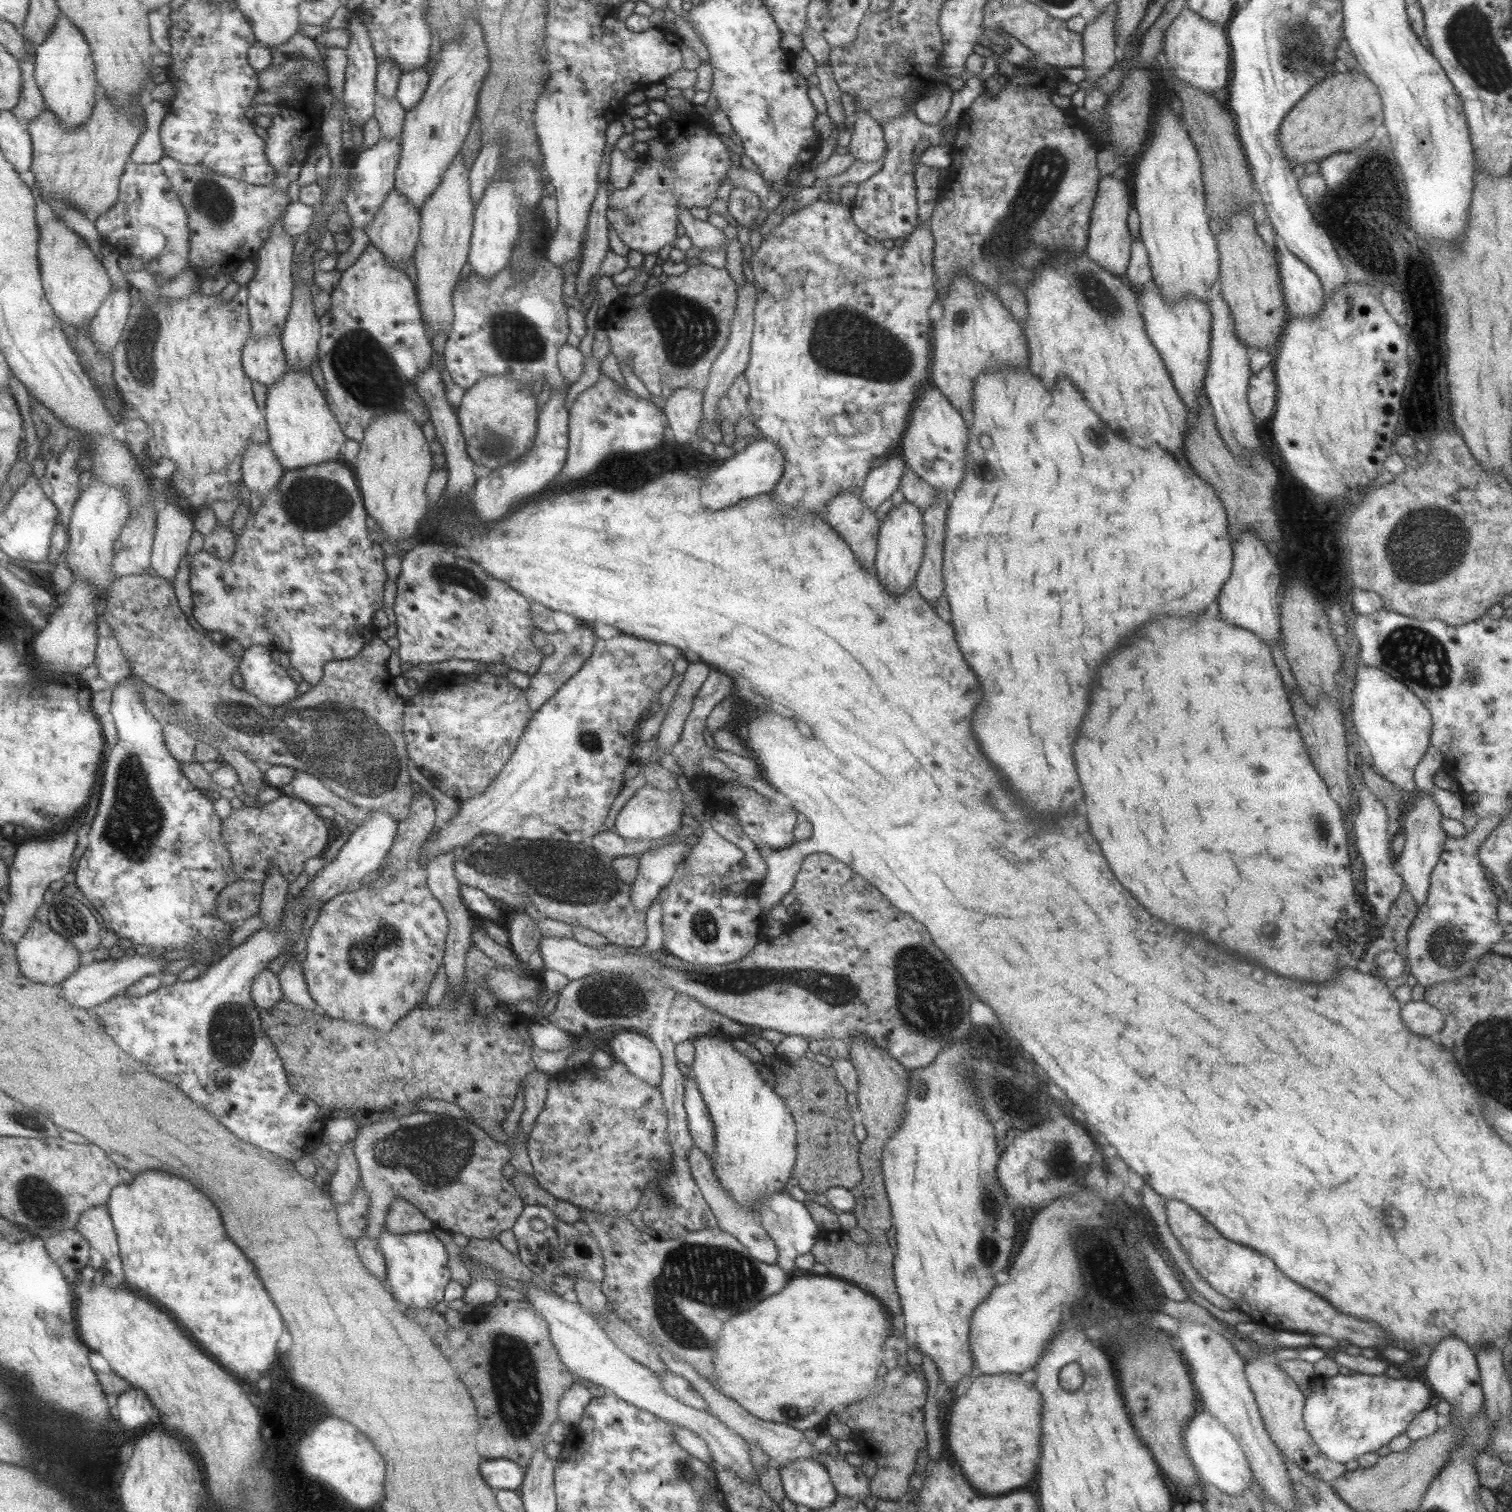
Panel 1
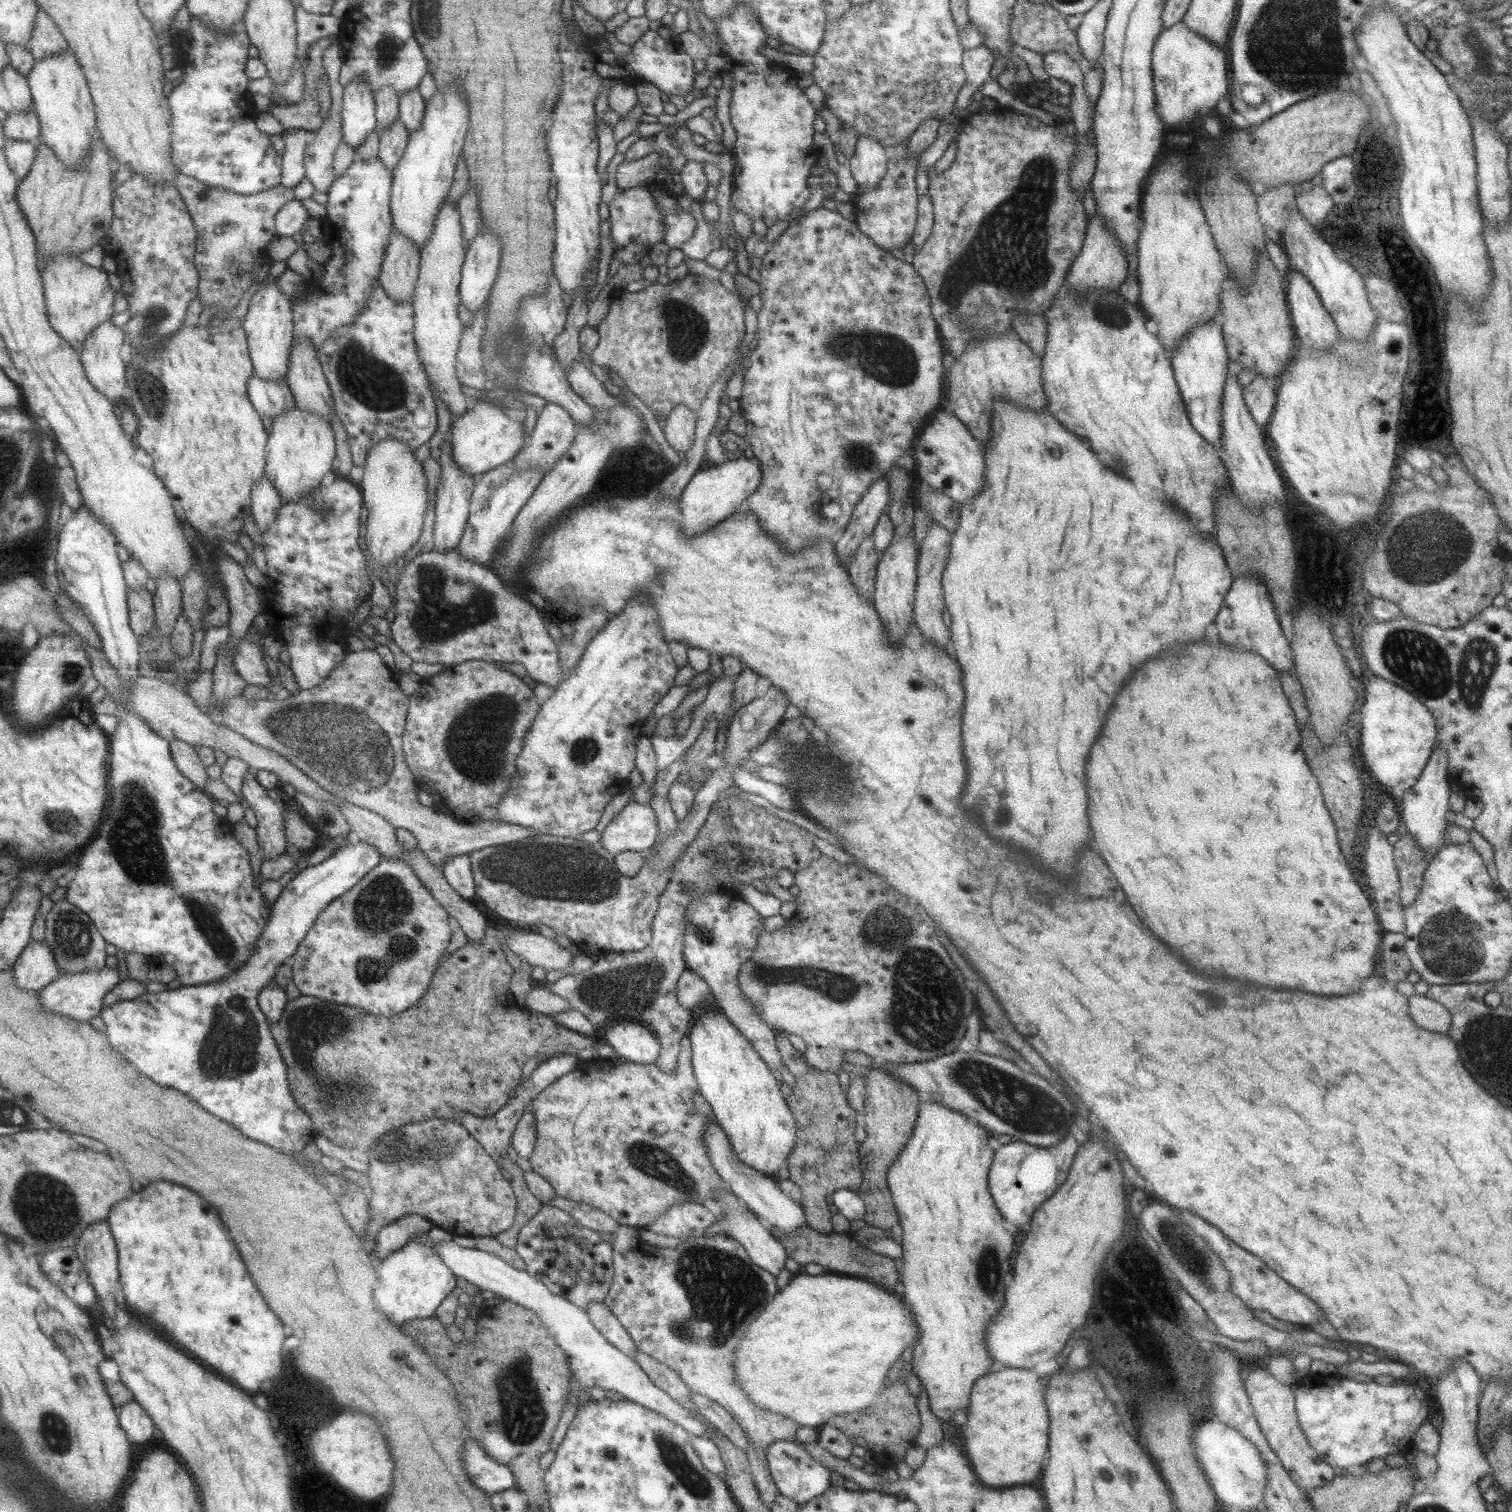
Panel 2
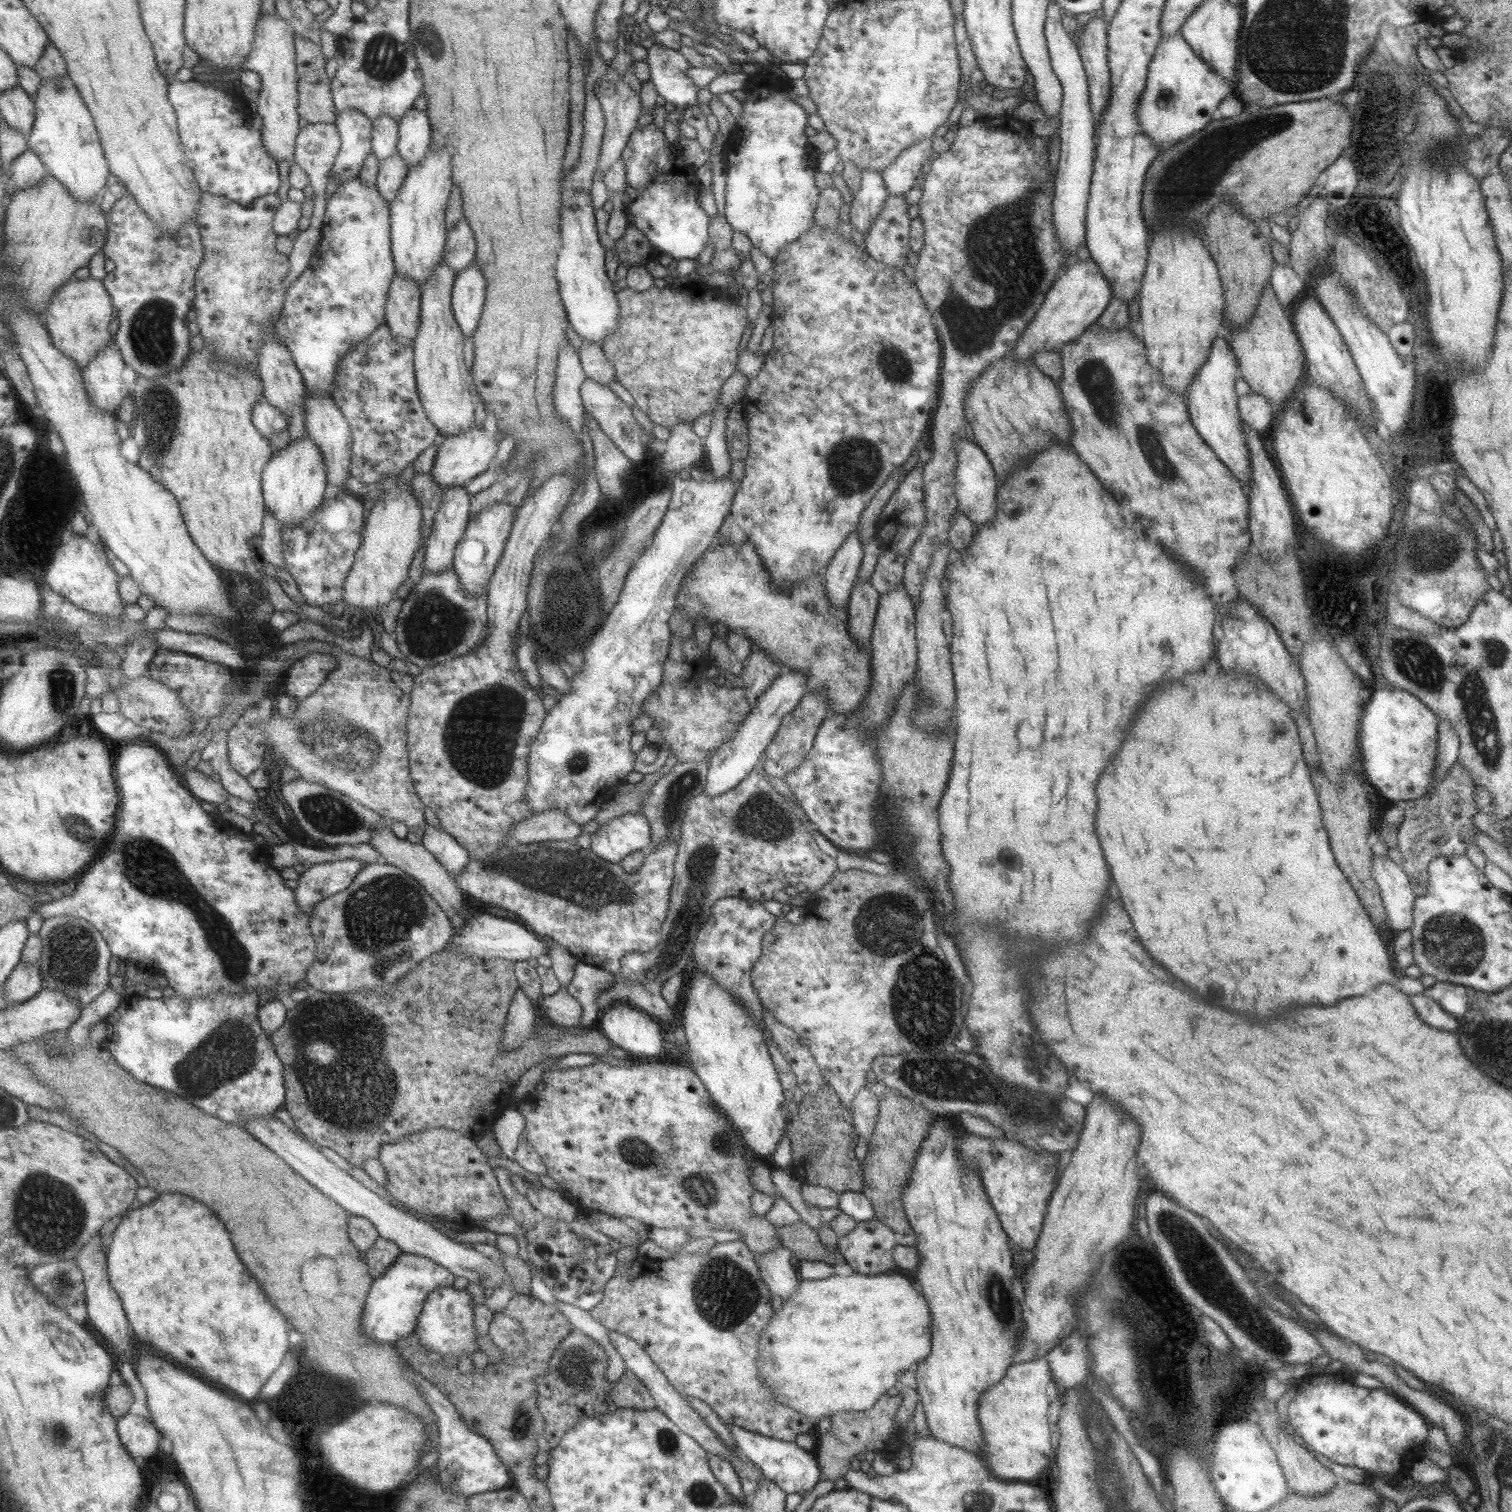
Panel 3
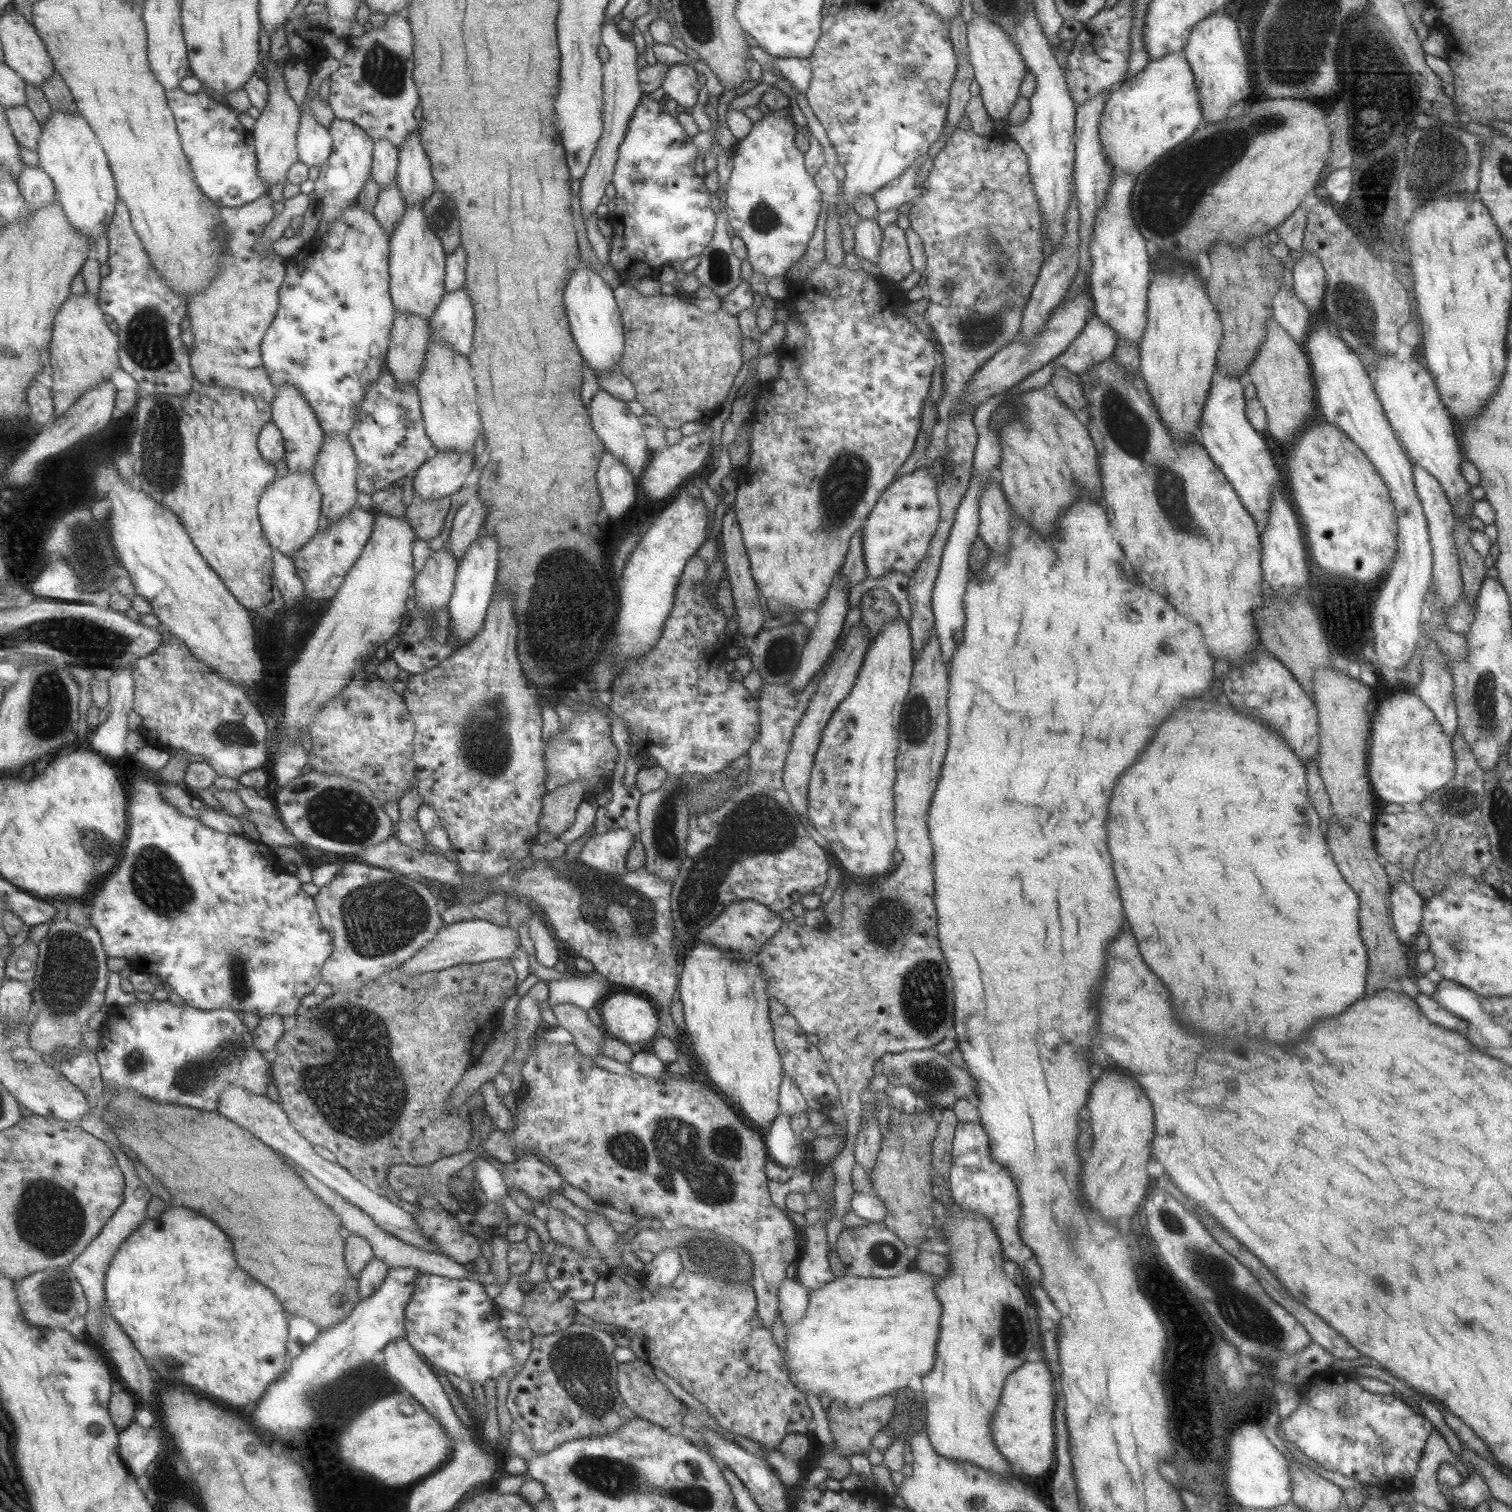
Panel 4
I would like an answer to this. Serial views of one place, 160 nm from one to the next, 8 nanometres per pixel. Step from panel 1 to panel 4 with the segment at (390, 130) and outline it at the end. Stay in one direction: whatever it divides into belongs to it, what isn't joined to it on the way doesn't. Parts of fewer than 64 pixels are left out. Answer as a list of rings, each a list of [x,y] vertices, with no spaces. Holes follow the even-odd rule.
[[[394,182],[380,189],[371,213],[386,236],[391,236],[395,225],[403,219],[404,209],[403,197]]]

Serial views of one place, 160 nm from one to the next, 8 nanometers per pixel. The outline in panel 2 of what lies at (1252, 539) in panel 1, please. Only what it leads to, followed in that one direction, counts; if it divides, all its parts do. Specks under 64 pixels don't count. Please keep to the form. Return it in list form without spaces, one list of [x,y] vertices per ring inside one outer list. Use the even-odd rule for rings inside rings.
[[[1243,574],[1233,577],[1231,586],[1225,593],[1218,613],[1214,618],[1220,642],[1237,650],[1247,650],[1258,654],[1269,666],[1279,672],[1294,670],[1290,642],[1287,642],[1274,606],[1270,601],[1267,587],[1256,574]]]

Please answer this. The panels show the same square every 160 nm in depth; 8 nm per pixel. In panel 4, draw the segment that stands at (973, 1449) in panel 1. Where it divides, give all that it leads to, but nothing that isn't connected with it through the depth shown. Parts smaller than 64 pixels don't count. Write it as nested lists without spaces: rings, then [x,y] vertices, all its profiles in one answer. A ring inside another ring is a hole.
[[[1044,1360],[1028,1362],[1012,1370],[1005,1379],[999,1403],[989,1421],[995,1448],[1017,1474],[1041,1476],[1055,1458],[1053,1376]]]

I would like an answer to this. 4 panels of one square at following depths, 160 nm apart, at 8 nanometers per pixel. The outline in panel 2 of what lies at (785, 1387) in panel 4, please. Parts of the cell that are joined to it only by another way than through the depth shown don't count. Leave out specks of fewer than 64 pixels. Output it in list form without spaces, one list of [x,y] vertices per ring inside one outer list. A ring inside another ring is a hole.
[[[620,1225],[613,1234],[614,1275],[602,1303],[627,1331],[635,1343],[636,1350],[674,1370],[690,1392],[715,1402],[737,1422],[754,1449],[747,1454],[754,1487],[759,1493],[761,1502],[770,1509],[778,1495],[778,1490],[765,1464],[765,1456],[763,1456],[765,1448],[776,1440],[794,1440],[798,1426],[789,1418],[761,1410],[751,1404],[747,1394],[743,1394],[743,1390],[739,1390],[739,1384],[735,1382],[735,1369],[731,1362],[735,1358],[733,1350],[739,1344],[739,1338],[743,1338],[747,1326],[759,1316],[759,1312],[771,1302],[778,1291],[775,1276],[752,1264],[746,1250],[734,1238],[727,1235],[697,1236],[674,1248],[658,1248],[643,1241],[630,1227]]]

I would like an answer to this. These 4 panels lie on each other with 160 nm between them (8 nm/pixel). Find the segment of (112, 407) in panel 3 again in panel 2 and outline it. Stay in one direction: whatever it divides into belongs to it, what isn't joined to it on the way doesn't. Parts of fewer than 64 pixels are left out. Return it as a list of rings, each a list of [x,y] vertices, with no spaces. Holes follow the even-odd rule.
[[[109,319],[85,341],[80,353],[86,367],[87,378],[94,383],[103,394],[111,399],[111,402],[119,402],[121,398],[129,396],[129,384],[127,378],[127,366],[123,362],[123,354],[127,349],[126,329],[117,327]]]

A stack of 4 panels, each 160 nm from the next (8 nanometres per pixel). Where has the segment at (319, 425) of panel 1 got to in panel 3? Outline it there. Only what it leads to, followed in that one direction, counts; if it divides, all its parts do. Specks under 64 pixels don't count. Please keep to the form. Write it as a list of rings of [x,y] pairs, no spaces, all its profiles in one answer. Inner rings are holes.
[[[307,434],[295,441],[289,440],[286,448],[271,454],[261,484],[265,509],[281,527],[301,524],[317,510],[324,500],[325,465],[317,446],[311,443]]]

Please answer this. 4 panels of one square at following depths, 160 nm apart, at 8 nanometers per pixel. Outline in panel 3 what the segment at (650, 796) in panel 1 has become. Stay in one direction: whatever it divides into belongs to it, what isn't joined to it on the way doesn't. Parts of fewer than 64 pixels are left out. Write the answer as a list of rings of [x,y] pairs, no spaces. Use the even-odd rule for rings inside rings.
[[[642,812],[612,818],[591,834],[590,848],[599,858],[619,863],[624,856],[650,846],[650,828]]]

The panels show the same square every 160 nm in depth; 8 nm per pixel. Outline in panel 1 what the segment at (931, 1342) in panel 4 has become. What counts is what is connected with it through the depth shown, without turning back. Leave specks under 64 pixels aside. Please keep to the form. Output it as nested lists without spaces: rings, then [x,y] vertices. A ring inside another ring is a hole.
[[[829,1274],[824,1275],[803,1275],[802,1277],[793,1277],[788,1279],[787,1284],[773,1296],[765,1298],[759,1302],[759,1306],[755,1304],[751,1310],[747,1312],[741,1312],[741,1314],[735,1314],[729,1322],[723,1324],[723,1332],[721,1332],[721,1338],[715,1346],[715,1374],[717,1374],[717,1380],[719,1380],[719,1390],[725,1394],[726,1398],[731,1401],[735,1400],[737,1405],[741,1405],[741,1408],[745,1410],[749,1415],[755,1416],[763,1421],[783,1424],[795,1430],[805,1431],[811,1430],[814,1426],[817,1426],[819,1422],[823,1422],[825,1418],[828,1418],[829,1414],[833,1414],[833,1410],[838,1410],[845,1405],[852,1406],[853,1403],[863,1401],[865,1397],[871,1394],[873,1385],[877,1374],[877,1368],[879,1363],[883,1360],[883,1351],[885,1345],[892,1341],[891,1318],[893,1316],[885,1310],[884,1306],[871,1294],[861,1290],[856,1284],[837,1276],[831,1276]]]

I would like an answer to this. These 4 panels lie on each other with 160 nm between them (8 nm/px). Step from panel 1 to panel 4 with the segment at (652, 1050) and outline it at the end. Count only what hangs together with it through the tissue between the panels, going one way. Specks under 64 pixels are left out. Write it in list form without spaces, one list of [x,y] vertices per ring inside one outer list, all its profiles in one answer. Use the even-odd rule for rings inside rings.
[[[619,992],[605,997],[601,1006],[603,1030],[607,1036],[639,1046],[658,1036],[658,1018],[653,1006],[641,996]]]

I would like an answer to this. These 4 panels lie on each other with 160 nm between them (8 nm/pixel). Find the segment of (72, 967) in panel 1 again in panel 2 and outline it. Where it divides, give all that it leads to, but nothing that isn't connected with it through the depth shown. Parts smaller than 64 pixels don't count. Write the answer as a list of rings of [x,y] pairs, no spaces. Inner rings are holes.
[[[31,940],[15,963],[14,970],[18,985],[29,991],[42,991],[61,976],[58,959],[47,940],[40,943]]]

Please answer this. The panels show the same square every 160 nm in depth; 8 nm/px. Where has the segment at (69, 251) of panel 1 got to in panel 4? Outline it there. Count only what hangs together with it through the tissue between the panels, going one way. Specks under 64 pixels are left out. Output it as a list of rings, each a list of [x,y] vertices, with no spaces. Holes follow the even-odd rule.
[[[88,292],[70,297],[57,314],[54,337],[49,350],[54,378],[52,391],[56,420],[63,416],[89,389],[103,384],[119,368],[122,368],[120,338],[114,325],[105,321],[105,314],[99,295],[95,297]]]

